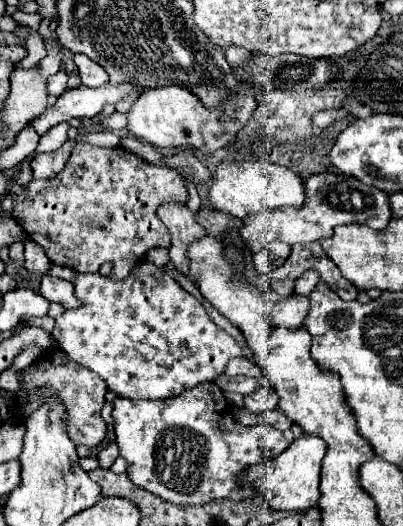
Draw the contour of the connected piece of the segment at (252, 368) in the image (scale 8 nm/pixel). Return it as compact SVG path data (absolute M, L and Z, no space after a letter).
M242 356L230 358L230 362L226 364L224 374L226 374L228 378L234 378L234 376L238 376L238 374L244 374L244 376L256 378L256 380L260 382L260 386L272 386L269 383L268 378L264 376L264 372L258 368L258 364L252 364L250 360L246 360L246 358L242 358Z

